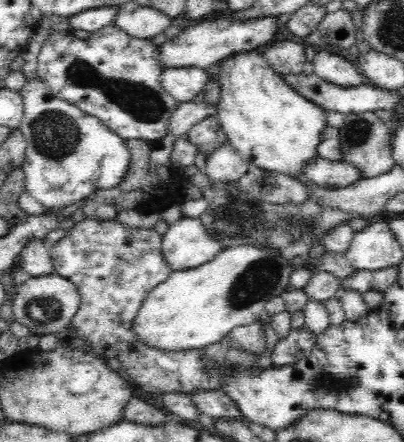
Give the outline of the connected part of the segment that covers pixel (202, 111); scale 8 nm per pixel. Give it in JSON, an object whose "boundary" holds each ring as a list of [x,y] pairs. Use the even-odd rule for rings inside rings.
{"boundary":[[[205,101],[179,103],[171,112],[171,117],[167,122],[168,134],[166,136],[171,136],[172,139],[186,138],[187,133],[195,124],[213,114],[216,114],[215,106],[207,105]]]}

